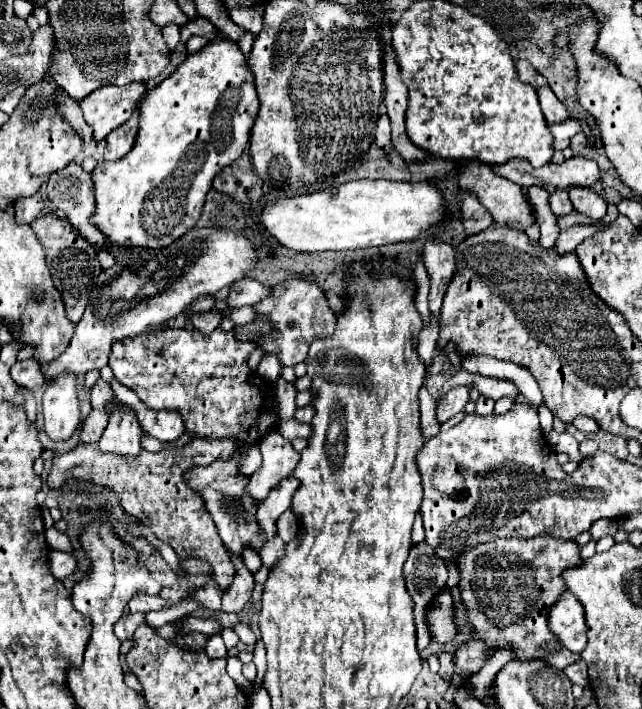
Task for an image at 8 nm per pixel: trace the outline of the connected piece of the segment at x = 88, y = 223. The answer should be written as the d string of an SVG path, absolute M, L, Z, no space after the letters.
M70 163L66 165L64 169L56 171L50 181L48 181L48 199L52 201L54 207L60 207L64 213L66 213L66 219L70 221L70 225L90 243L94 245L96 249L100 251L108 251L110 245L108 245L108 237L96 229L96 225L92 223L92 215L96 211L96 199L94 199L94 183L90 179L90 173L84 173L80 165L76 163Z

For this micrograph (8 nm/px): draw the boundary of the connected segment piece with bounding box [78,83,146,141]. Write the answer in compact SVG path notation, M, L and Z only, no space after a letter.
M130 83L126 87L104 85L80 99L78 105L84 113L86 123L94 131L94 141L102 141L108 133L120 125L124 125L136 107L136 101L144 95L144 83Z

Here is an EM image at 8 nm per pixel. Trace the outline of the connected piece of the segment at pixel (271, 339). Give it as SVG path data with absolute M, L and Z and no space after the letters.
M290 279L272 289L264 301L254 305L256 313L264 315L262 321L240 327L244 333L260 333L264 337L264 349L276 353L282 365L294 367L306 359L310 343L314 339L330 337L336 331L336 313L328 307L328 299L318 285L312 285L302 279Z

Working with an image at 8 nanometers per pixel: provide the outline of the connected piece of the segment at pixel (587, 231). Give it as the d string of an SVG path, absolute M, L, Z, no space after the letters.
M572 225L568 229L564 229L556 241L556 251L558 253L568 253L568 251L574 251L578 247L578 243L584 241L584 237L590 237L598 231L604 231L606 227L596 227L596 225Z

